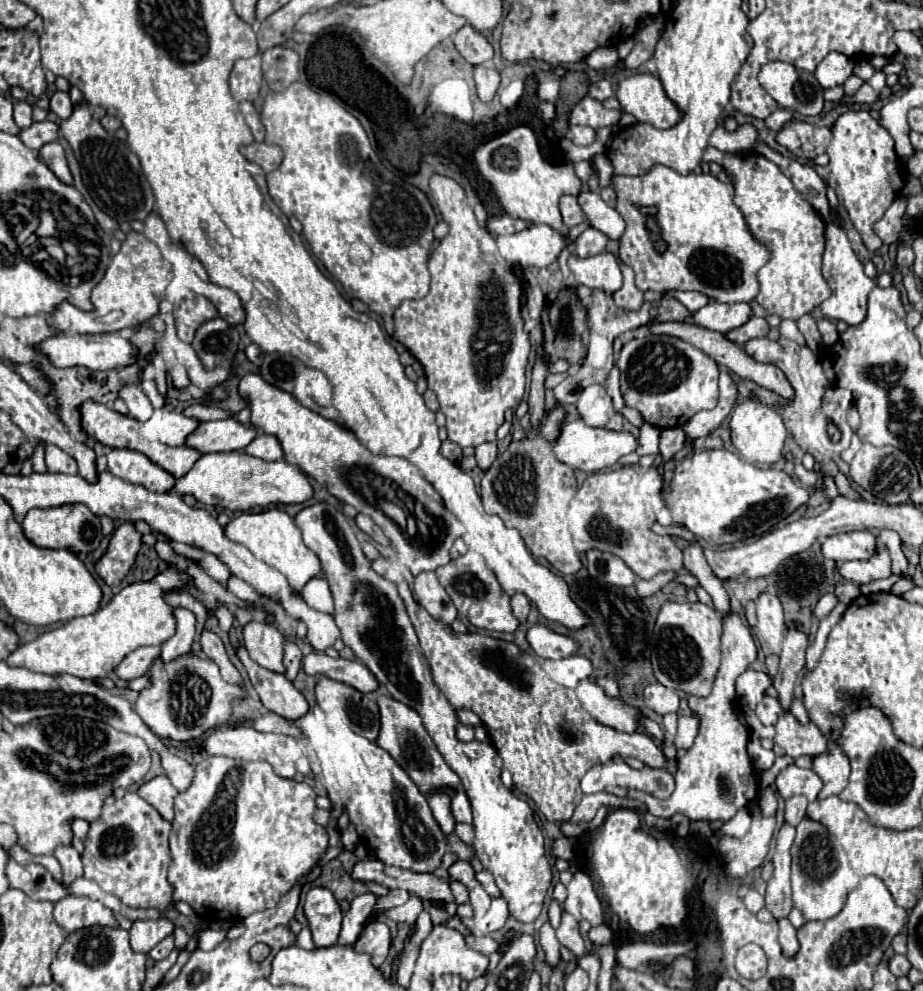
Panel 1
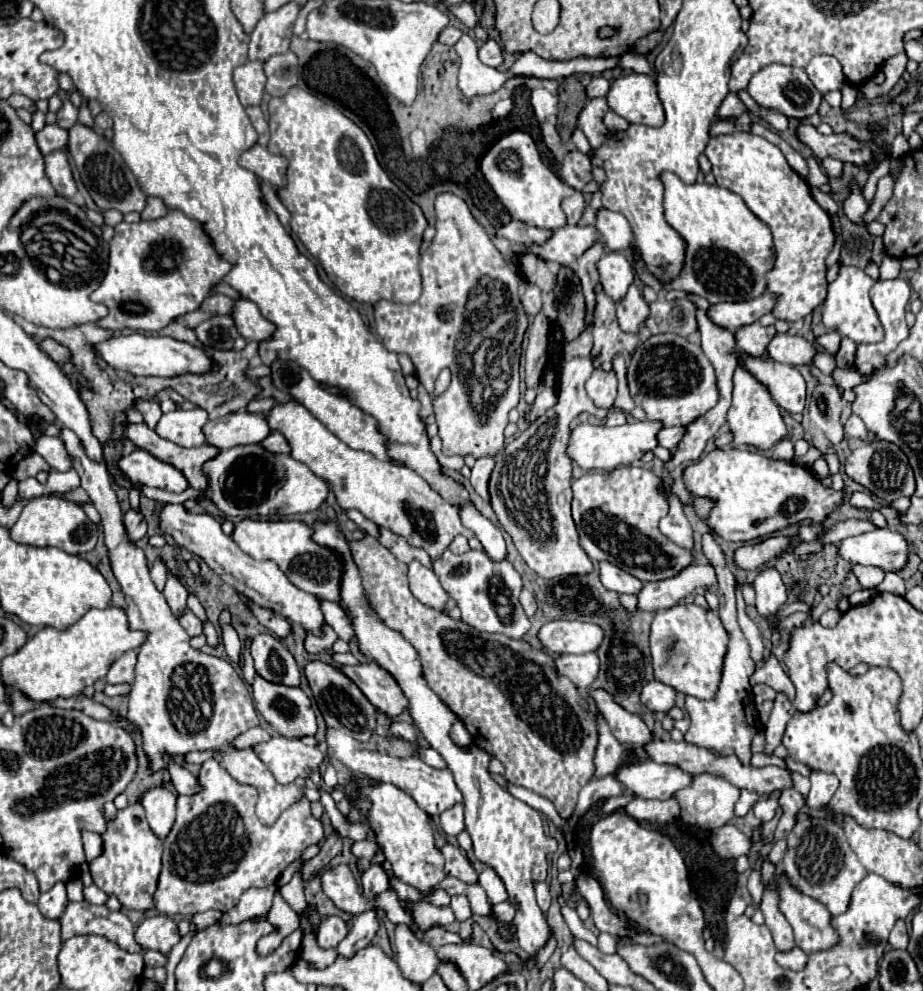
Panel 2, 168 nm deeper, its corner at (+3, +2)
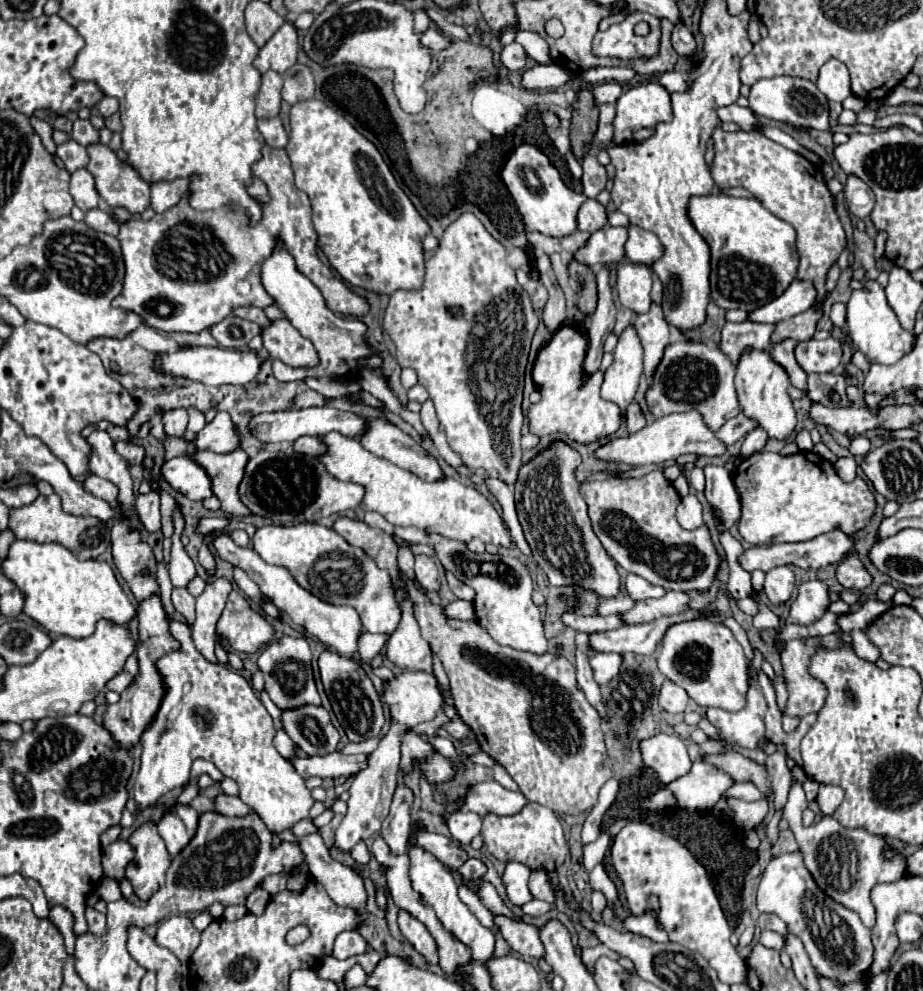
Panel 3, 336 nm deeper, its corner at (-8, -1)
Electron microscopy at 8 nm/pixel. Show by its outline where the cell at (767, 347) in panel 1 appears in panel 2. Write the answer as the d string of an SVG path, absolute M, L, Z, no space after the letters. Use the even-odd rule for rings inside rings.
M776 333L776 337L768 343L766 353L770 359L786 365L806 365L812 361L816 347L814 343L802 339L802 337L792 337L788 333Z

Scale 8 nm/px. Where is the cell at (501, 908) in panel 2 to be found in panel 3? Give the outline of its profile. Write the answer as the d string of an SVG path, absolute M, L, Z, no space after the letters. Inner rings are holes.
M531 900L523 906L523 912L529 914L529 916L541 916L541 914L547 914L549 910L553 908L551 902L545 902L545 900Z

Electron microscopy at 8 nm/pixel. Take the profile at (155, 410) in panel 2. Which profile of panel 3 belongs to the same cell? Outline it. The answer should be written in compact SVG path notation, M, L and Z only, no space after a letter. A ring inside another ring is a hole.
M179 408L179 410L169 410L163 414L163 424L165 424L165 432L167 436L177 436L181 438L187 430L187 410Z

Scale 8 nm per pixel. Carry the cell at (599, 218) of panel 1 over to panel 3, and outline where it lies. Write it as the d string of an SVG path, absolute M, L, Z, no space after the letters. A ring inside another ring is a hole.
M629 226L629 240L625 244L627 258L635 264L653 266L663 256L663 244L659 238L639 226Z

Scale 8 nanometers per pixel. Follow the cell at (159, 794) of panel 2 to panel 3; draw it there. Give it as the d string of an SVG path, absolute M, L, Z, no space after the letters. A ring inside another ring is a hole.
M175 806L167 810L159 820L159 836L165 840L167 850L171 856L179 854L195 836L199 822L199 812L191 806Z

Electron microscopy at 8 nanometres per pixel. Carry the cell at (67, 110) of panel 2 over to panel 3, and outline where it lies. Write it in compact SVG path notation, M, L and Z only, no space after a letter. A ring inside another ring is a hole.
M77 120L73 124L71 138L75 142L79 142L81 146L91 146L91 144L97 144L99 142L99 130L95 130L89 120Z

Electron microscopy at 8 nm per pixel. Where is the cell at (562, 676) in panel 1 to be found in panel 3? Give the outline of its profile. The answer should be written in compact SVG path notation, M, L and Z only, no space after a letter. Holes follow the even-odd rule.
M595 652L591 656L591 668L595 674L595 682L599 686L607 684L613 676L619 674L623 664L623 656L621 654L613 654L613 652Z

